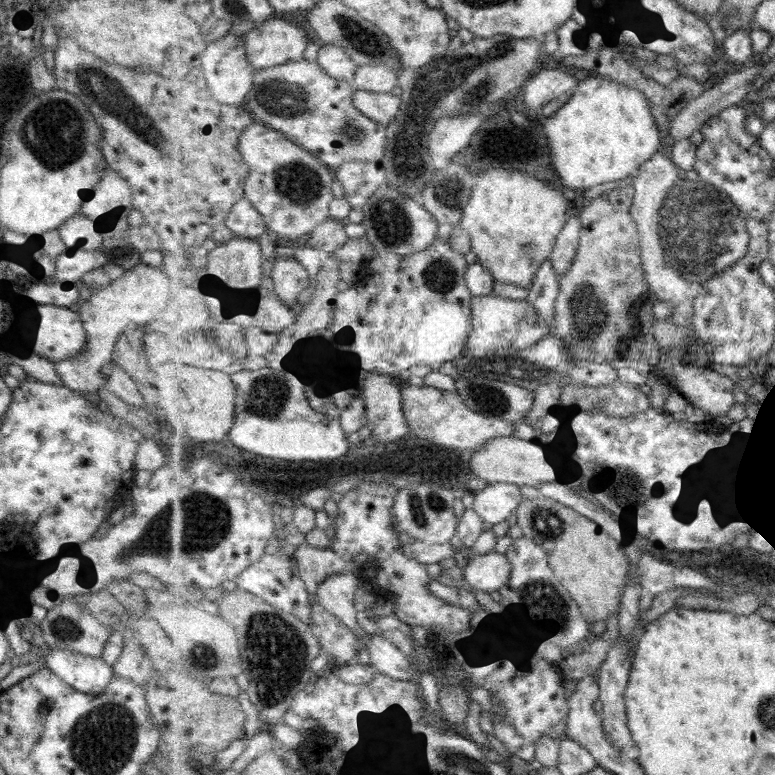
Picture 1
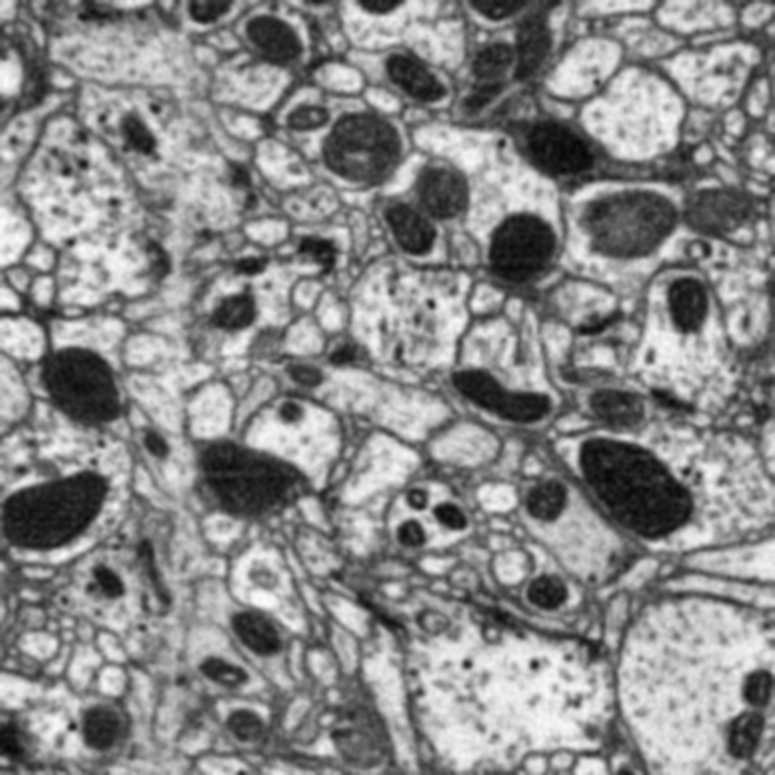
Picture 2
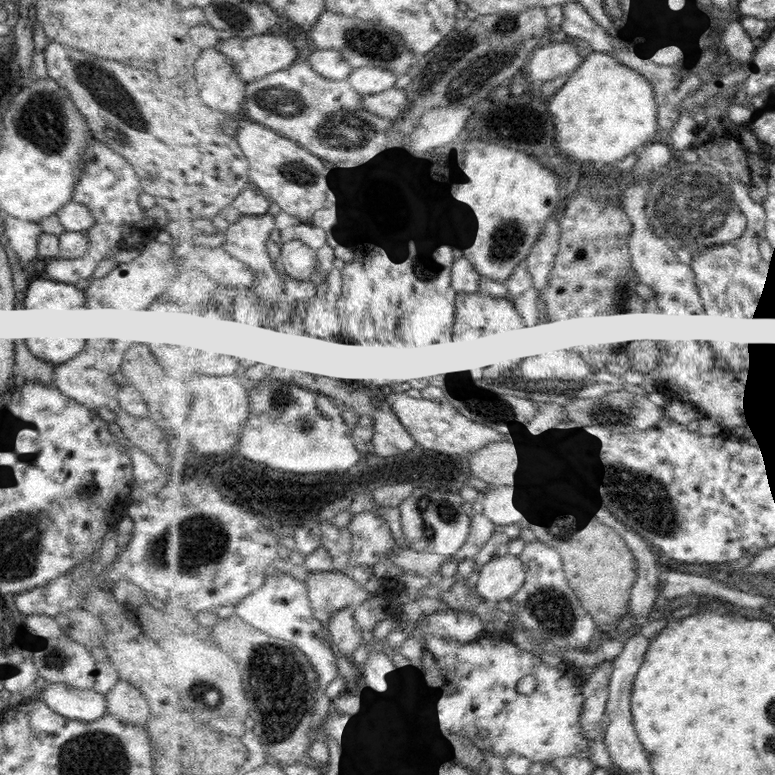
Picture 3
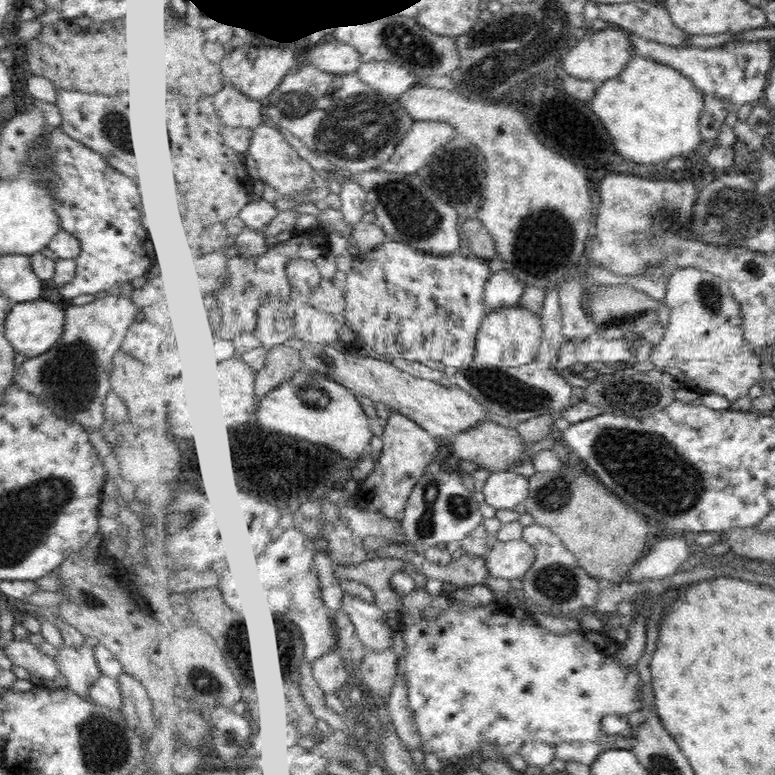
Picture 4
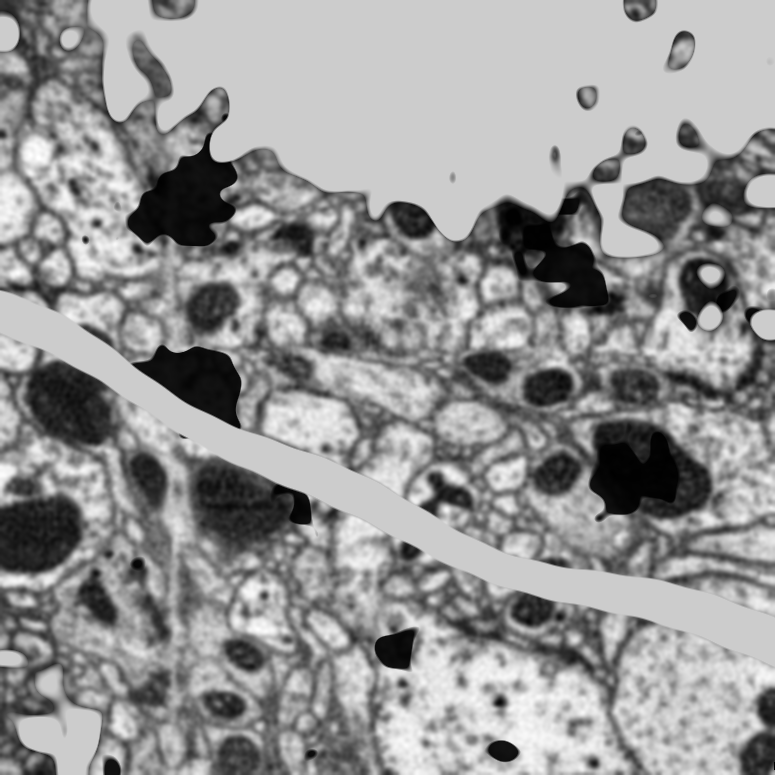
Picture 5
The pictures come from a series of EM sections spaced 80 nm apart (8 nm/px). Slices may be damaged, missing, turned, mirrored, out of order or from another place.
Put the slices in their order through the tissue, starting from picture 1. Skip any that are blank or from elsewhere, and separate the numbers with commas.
1, 3, 4, 2, 5

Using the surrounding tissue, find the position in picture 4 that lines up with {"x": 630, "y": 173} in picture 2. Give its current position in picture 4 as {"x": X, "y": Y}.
{"x": 654, "y": 168}

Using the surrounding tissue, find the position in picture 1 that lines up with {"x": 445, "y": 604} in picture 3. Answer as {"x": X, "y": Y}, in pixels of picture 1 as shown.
{"x": 439, "y": 589}

